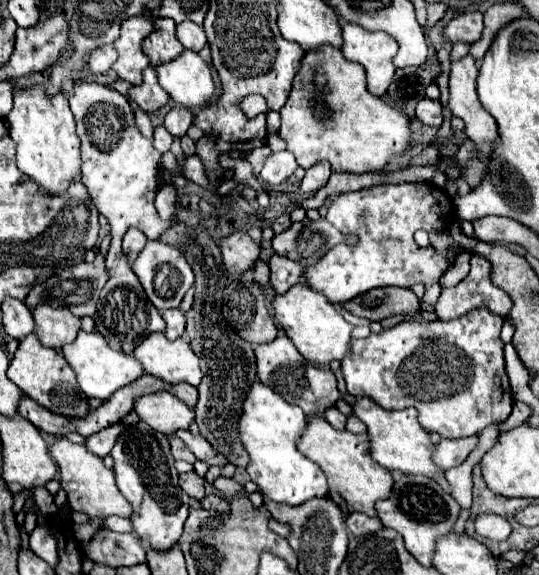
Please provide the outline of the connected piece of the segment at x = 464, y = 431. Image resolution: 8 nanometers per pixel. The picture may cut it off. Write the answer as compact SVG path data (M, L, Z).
M477 308L477 310L471 310L469 314L457 318L457 320L449 320L449 322L443 322L443 320L435 320L435 322L423 322L423 320L403 320L401 324L389 328L389 330L381 330L379 334L371 334L363 340L351 340L351 354L345 356L345 360L341 362L341 372L343 372L343 378L347 382L347 392L357 396L357 398L371 398L375 404L387 408L387 410L403 410L403 408L417 408L419 412L419 424L427 430L427 432L437 432L441 434L441 438L463 438L463 436L473 436L473 434L479 434L485 426L489 424L499 424L503 422L509 414L511 414L511 408L513 408L513 394L511 394L511 386L509 386L509 378L505 374L505 362L503 362L503 342L499 338L499 332L501 332L501 326L503 326L503 318L497 316L497 314L491 314L487 308Z

